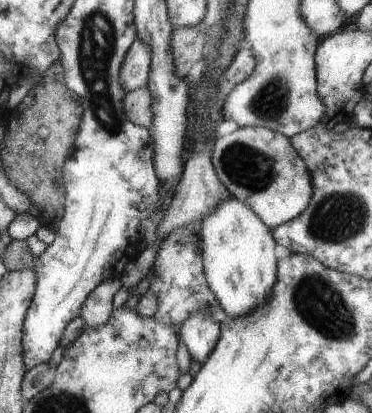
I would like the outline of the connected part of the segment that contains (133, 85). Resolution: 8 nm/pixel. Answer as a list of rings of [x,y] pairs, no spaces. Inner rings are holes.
[[[137,37],[132,50],[125,59],[124,70],[121,71],[121,83],[125,91],[134,91],[149,85],[151,81],[153,53],[151,47]]]

